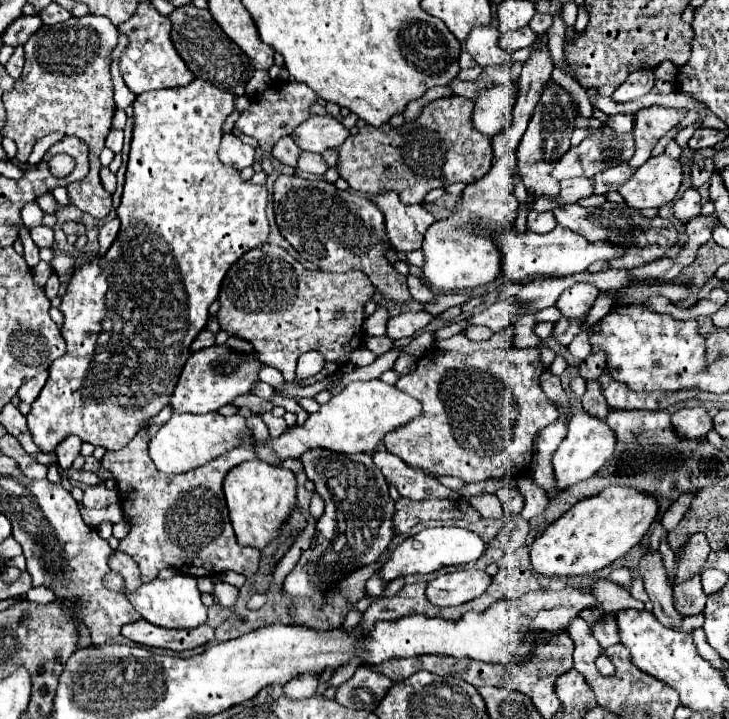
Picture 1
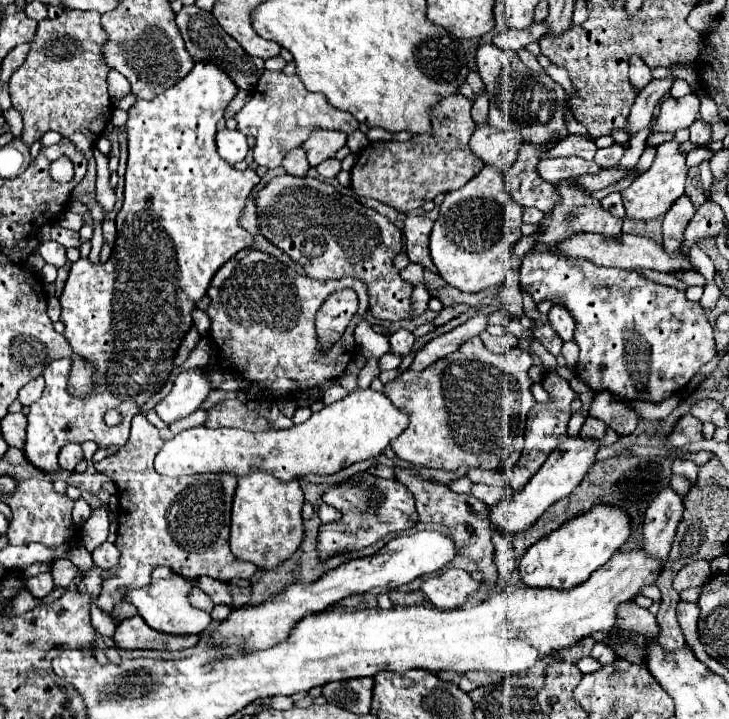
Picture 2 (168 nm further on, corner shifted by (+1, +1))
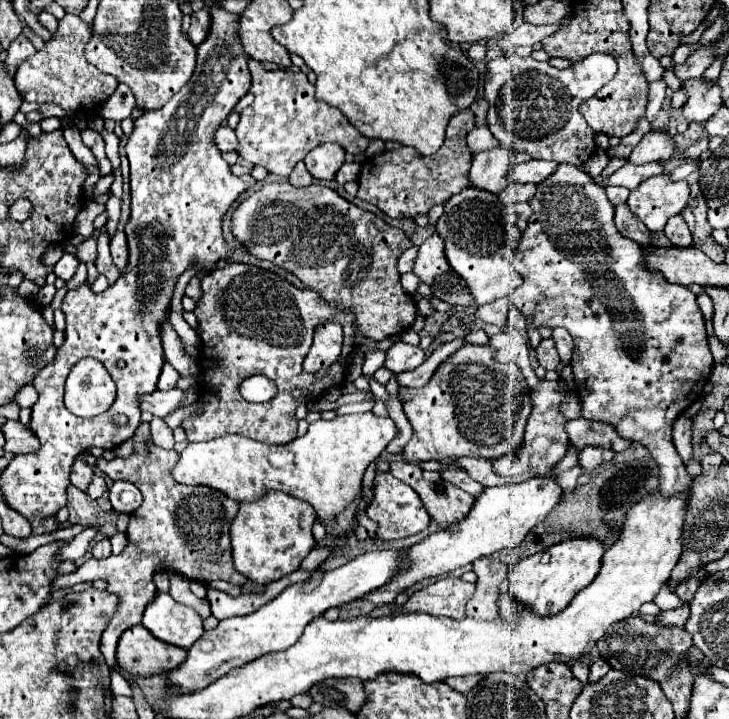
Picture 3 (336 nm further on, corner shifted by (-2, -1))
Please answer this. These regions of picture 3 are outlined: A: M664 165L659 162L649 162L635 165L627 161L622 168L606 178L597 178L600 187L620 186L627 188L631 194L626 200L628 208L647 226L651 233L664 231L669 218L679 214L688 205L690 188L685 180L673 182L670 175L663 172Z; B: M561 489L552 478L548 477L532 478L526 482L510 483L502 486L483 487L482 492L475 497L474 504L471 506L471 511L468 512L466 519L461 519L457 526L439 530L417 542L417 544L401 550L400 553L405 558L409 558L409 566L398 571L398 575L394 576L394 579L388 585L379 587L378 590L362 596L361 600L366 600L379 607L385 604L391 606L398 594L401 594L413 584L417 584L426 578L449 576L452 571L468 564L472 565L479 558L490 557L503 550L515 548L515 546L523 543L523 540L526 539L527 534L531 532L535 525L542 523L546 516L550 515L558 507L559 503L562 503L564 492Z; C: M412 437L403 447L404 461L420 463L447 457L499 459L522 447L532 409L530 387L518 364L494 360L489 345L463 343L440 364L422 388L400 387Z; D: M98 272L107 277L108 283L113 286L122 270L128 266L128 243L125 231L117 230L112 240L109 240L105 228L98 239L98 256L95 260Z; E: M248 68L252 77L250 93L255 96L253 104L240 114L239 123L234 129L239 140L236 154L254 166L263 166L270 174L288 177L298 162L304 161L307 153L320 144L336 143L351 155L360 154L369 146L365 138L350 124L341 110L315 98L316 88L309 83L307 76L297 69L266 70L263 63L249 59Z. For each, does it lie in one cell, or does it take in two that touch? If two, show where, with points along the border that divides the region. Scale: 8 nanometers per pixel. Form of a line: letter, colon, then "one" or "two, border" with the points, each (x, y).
A: two, border (664, 173), (648, 177), (631, 191)
B: one
C: one
D: two, border (110, 240), (109, 252), (112, 262), (121, 271)
E: one

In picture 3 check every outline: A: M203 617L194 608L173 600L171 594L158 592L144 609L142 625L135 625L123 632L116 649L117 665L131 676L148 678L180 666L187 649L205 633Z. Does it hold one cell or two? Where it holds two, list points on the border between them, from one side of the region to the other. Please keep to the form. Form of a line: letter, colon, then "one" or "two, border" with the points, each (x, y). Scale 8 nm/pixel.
A: two, border (142, 625), (163, 641), (178, 645), (186, 650)

